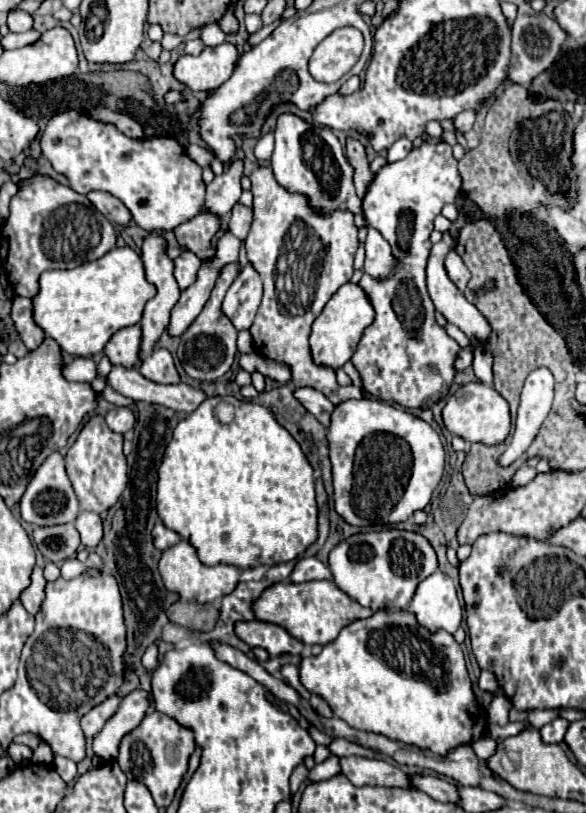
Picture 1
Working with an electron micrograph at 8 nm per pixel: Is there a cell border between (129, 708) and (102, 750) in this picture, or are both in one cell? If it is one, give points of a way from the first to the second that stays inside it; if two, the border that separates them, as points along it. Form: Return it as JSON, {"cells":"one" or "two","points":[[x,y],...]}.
{"cells":"one","points":[[114,728]]}

